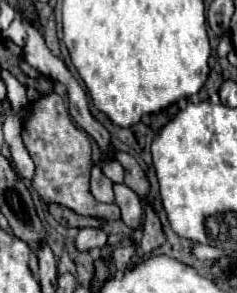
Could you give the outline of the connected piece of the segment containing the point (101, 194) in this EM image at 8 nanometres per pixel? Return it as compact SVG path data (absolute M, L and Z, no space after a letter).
M100 165L92 167L92 181L90 181L90 191L96 201L103 203L114 202L114 191L112 191L112 181L104 177Z

